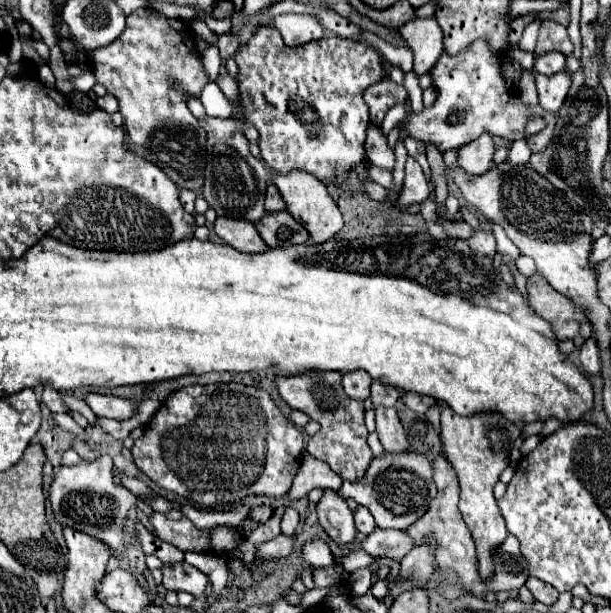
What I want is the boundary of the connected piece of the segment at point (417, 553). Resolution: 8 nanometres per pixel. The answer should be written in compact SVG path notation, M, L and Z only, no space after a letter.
M429 544L413 546L413 550L401 560L401 576L429 578L435 570L435 556Z

